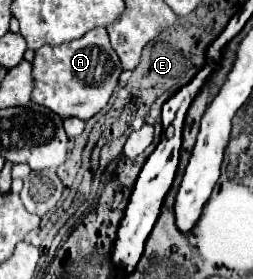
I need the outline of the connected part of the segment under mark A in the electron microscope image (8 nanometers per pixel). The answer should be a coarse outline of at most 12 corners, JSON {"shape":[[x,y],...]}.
{"shape":[[107,31],[35,51],[31,101],[87,121],[121,61]]}

